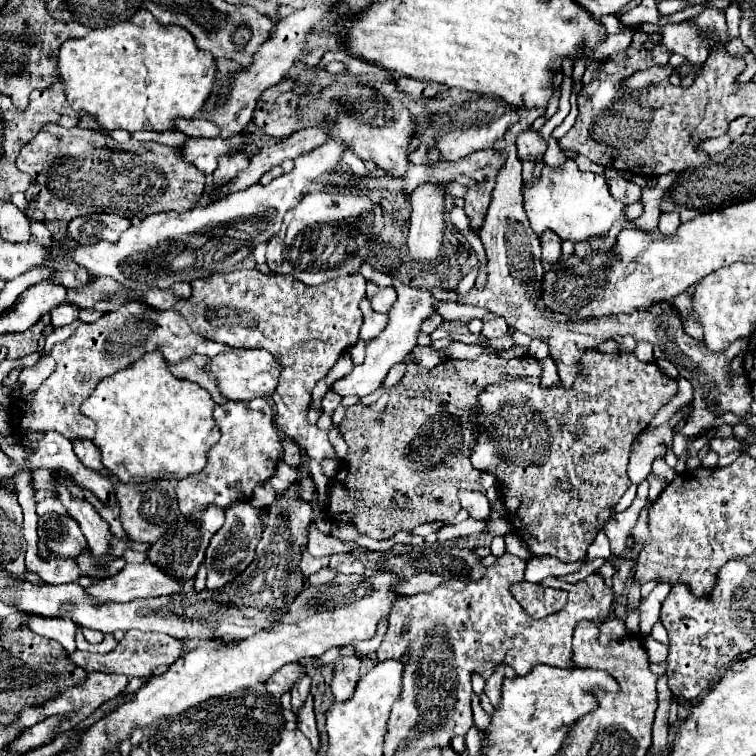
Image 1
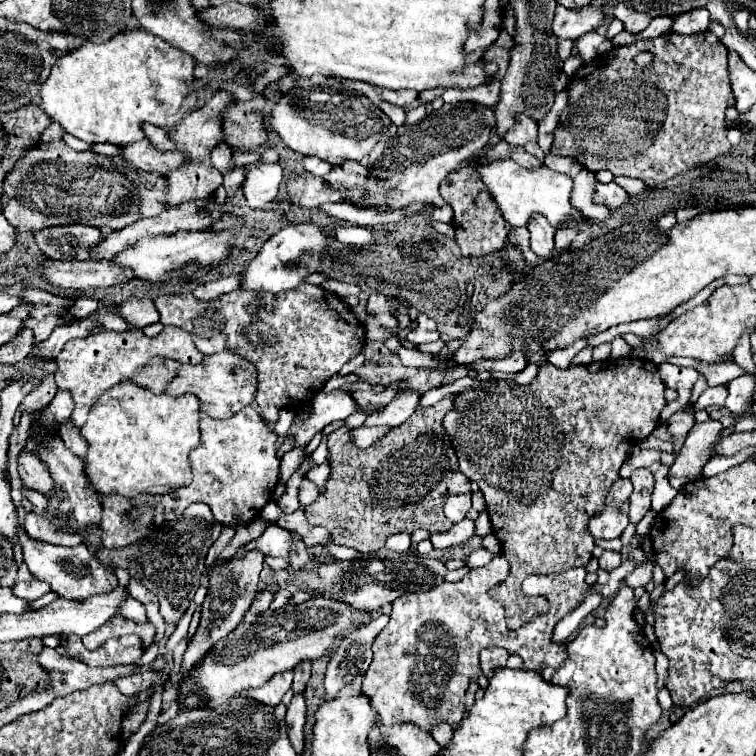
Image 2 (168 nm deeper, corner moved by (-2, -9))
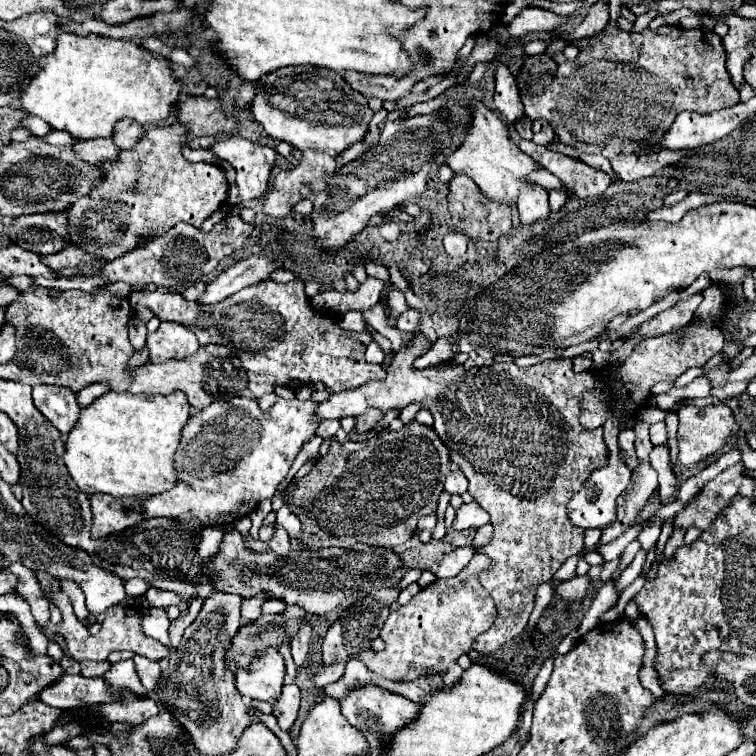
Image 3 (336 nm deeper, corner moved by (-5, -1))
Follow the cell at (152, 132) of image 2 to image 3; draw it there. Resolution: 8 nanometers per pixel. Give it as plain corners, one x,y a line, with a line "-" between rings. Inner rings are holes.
121,120
115,124
111,140
119,150
129,150
133,148
133,144
137,144
137,140
141,140
143,136
143,128
133,122
133,120

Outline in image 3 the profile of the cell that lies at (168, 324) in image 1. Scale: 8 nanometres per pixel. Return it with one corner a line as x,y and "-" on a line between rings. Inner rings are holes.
161,322
159,330
147,336
147,348
151,352
151,362
159,364
191,356
199,348
199,342
189,328
175,322

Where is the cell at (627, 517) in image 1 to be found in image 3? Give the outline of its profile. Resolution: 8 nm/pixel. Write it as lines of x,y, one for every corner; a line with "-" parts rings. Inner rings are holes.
611,416
605,424
603,424
603,430
605,430
605,444
607,444
607,450
609,450
609,456
607,456
607,462
603,468
591,472
591,476
585,480
583,488
579,492
573,494
573,498
569,500
567,504
567,516
571,520
571,524
579,526
579,528
603,528
607,526
609,522
615,520
615,498
627,488
629,484
629,478
631,478
631,472
629,468
623,464
623,460
619,458
619,446
617,446
617,434
619,434
619,418

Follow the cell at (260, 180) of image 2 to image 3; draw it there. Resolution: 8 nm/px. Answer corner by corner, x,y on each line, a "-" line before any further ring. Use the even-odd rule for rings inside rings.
217,136
215,144
209,146
209,150
221,160
227,162
235,168
237,176
235,176
235,184
239,190
239,198
237,198
237,206
245,206
247,202
253,202
257,198
261,198
267,190
269,190
269,174
273,170
273,162
277,158
277,152
269,146
245,140
241,136

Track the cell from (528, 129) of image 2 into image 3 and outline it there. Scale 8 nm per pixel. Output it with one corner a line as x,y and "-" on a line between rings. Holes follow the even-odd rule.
497,62
493,102
495,102
495,108
503,114
505,122
509,126
513,126
523,116
523,104
521,104
521,98
519,98
517,82
503,62

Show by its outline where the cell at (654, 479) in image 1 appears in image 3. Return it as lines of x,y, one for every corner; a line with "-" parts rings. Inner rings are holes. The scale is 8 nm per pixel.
725,402
697,408
697,406
687,406
687,416
685,408
679,410
679,428
677,428
677,446
679,446
679,462
687,468
697,466
701,460
705,460
709,454
715,454
725,446
729,438
733,438
739,432
739,426
735,426
735,418
731,408
-
685,420
691,422
685,426

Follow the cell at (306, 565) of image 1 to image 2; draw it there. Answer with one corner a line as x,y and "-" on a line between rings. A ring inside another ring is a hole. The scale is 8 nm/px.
294,534
294,548
292,548
292,552
290,552
290,562
292,562
292,568
294,568
294,570
302,570
308,562
312,562
306,544
304,544
302,538
298,538
296,534

